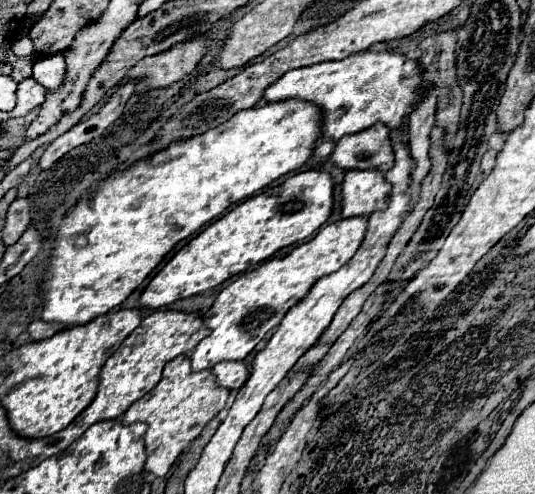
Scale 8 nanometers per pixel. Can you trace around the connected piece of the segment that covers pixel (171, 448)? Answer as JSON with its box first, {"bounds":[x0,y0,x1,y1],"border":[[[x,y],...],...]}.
{"bounds":[120,354,226,476],"border":[[[180,354],[164,366],[160,384],[154,390],[150,390],[146,396],[136,400],[122,414],[120,422],[148,424],[148,430],[144,434],[144,442],[146,442],[144,470],[152,472],[154,476],[164,476],[174,464],[174,460],[180,456],[180,452],[190,446],[190,442],[224,408],[224,404],[226,404],[226,390],[222,386],[216,386],[212,372],[210,370],[192,372],[188,356]]]}

